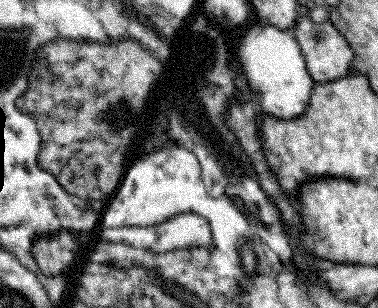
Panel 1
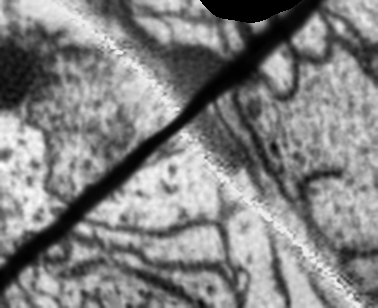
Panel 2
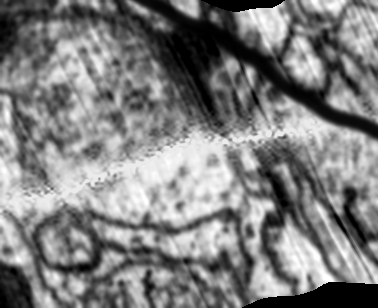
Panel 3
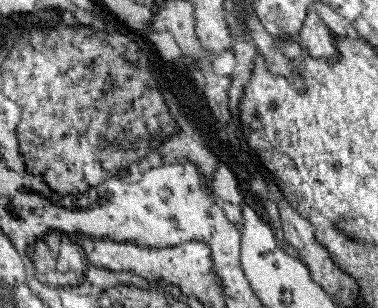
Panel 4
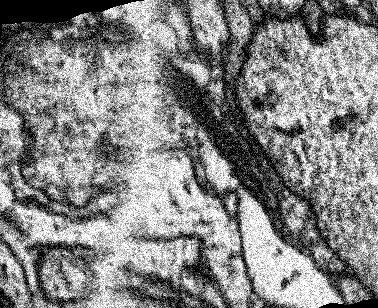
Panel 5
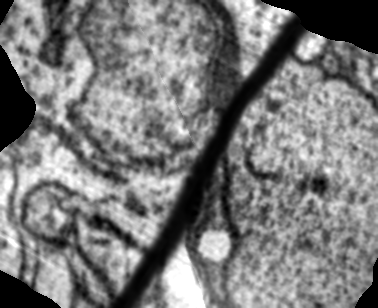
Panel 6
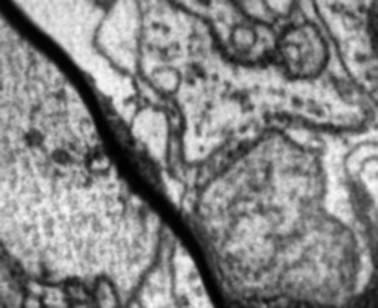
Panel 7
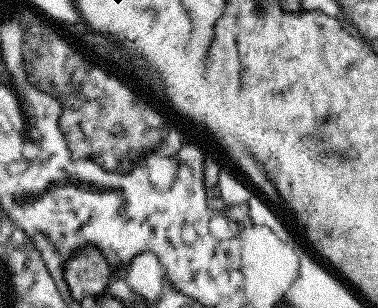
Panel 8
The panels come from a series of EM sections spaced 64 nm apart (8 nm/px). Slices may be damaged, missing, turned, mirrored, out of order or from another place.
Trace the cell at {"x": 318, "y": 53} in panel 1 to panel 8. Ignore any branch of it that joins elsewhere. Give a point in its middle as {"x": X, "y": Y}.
{"x": 288, "y": 4}

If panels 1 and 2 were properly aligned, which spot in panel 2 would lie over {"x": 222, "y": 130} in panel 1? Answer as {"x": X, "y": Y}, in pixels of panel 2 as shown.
{"x": 220, "y": 120}

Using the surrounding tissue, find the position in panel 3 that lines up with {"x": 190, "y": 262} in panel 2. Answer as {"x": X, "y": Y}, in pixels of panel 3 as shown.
{"x": 209, "y": 246}

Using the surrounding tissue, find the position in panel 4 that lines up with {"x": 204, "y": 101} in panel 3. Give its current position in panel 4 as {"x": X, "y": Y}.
{"x": 202, "y": 113}

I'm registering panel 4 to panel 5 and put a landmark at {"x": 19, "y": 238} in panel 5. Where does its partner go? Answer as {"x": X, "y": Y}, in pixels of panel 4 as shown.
{"x": 20, "y": 227}

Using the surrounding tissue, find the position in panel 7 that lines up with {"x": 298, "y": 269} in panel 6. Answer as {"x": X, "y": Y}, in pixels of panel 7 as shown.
{"x": 28, "y": 81}

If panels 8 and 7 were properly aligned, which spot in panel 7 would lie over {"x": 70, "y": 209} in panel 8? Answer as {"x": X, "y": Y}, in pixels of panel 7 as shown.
{"x": 317, "y": 104}

